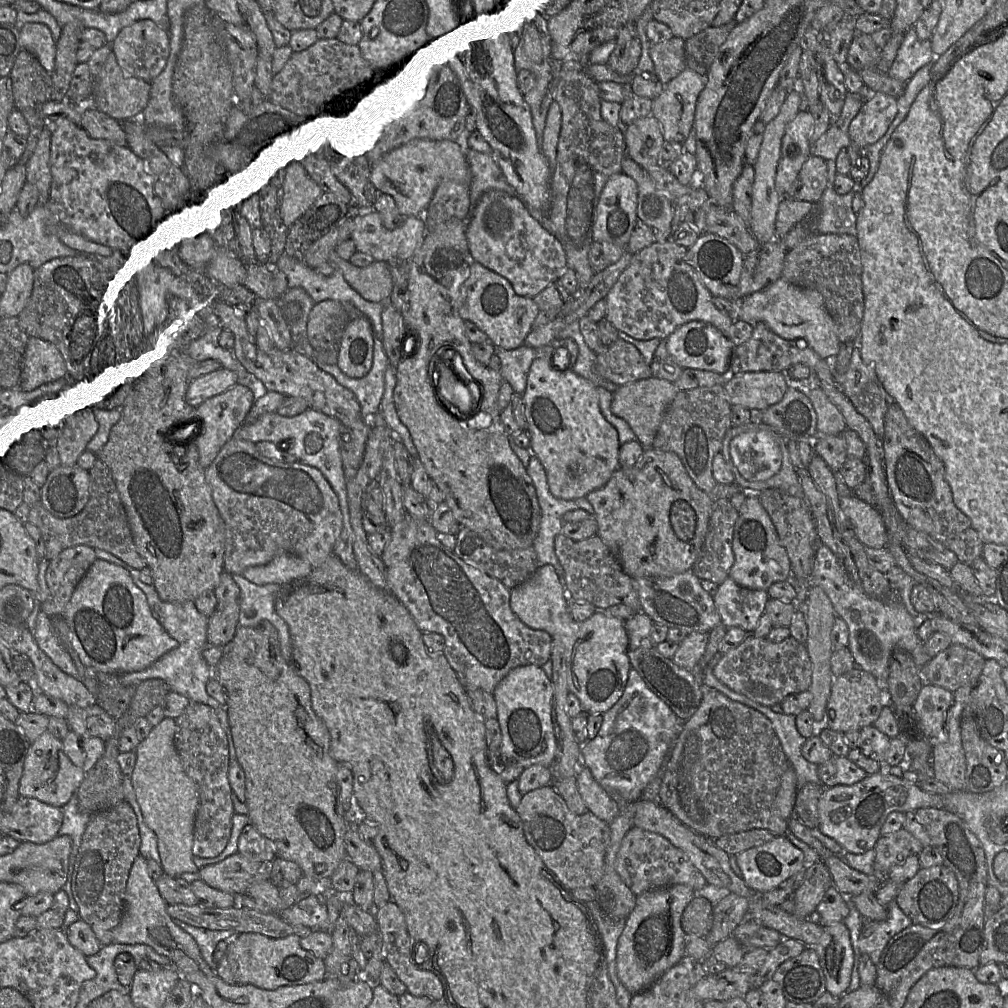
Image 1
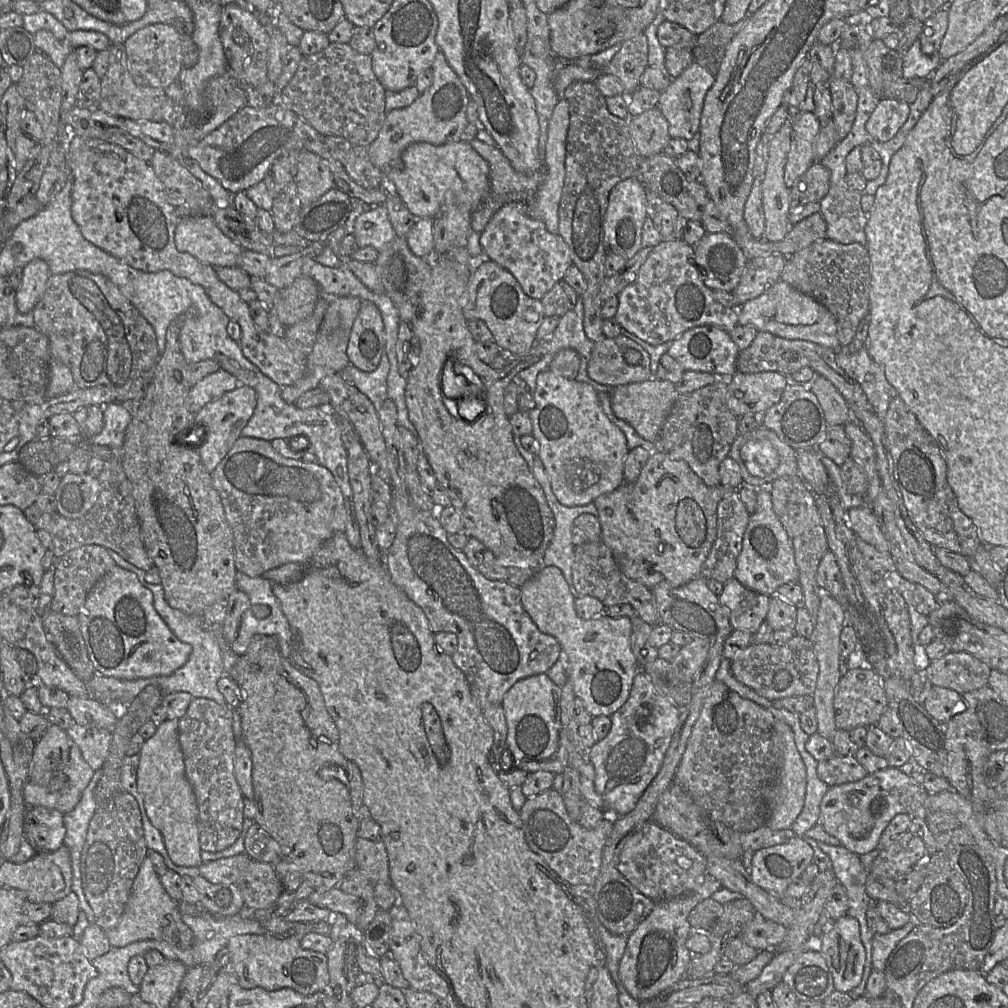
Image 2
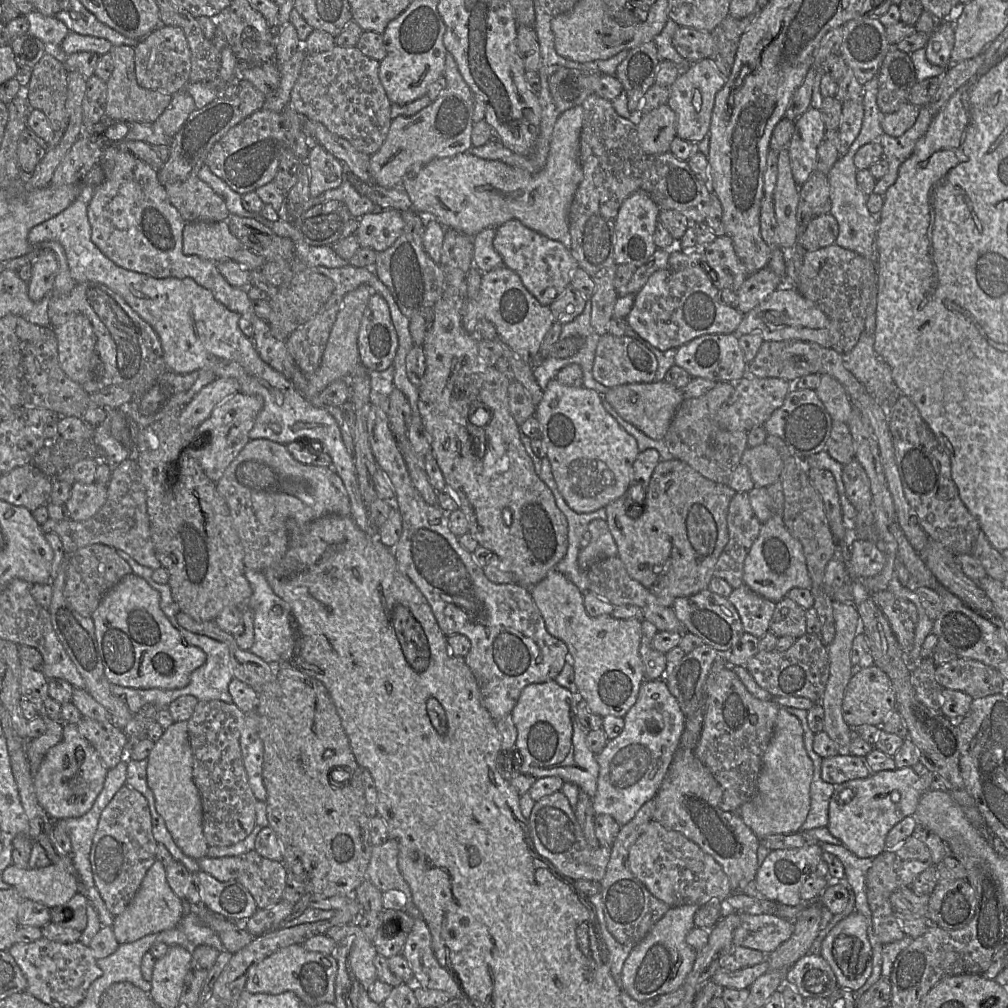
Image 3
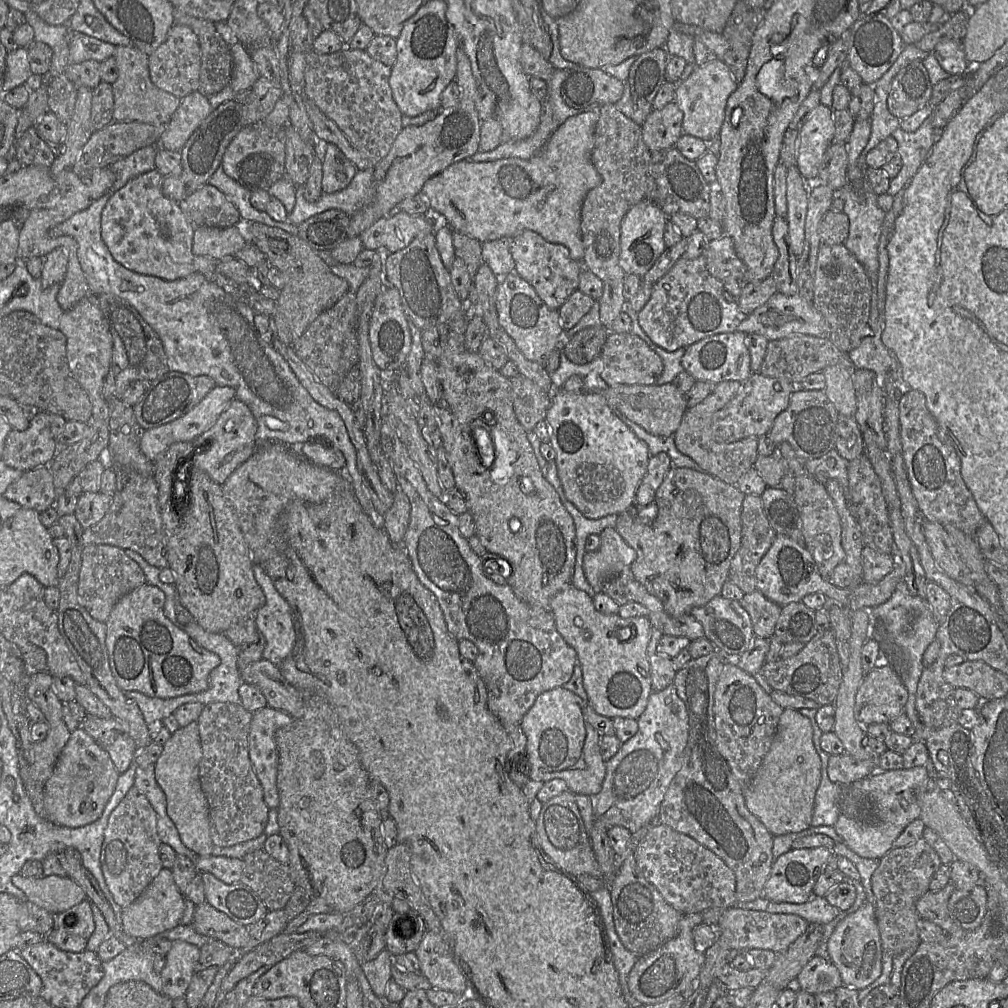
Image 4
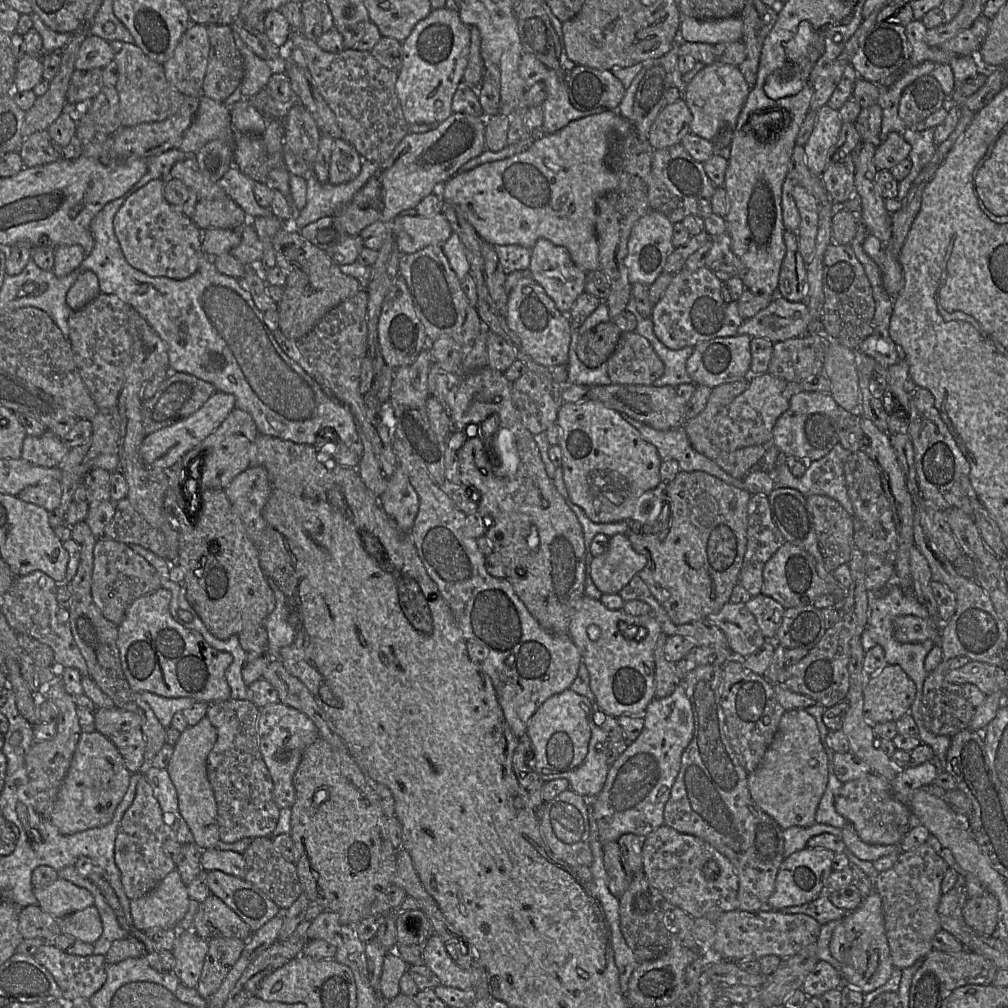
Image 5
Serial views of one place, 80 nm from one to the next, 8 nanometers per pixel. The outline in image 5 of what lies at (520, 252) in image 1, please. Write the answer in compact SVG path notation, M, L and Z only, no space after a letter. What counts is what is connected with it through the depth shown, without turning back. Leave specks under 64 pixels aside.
M538 239L530 250L531 259L528 271L531 278L545 290L557 309L567 315L579 295L585 292L586 272L573 263L566 248L557 246L549 240Z

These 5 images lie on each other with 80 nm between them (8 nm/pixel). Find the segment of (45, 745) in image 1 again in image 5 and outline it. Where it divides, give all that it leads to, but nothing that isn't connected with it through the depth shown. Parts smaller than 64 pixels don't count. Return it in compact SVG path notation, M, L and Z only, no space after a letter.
M97 731L82 732L61 783L50 822L64 835L109 824L127 792L131 775L119 750L108 738Z

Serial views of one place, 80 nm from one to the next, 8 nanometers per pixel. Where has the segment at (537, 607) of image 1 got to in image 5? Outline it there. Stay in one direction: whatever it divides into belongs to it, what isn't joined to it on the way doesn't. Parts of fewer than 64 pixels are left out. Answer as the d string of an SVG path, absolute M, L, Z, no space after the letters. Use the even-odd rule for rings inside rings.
M588 595L576 602L568 636L579 649L589 672L595 708L615 718L623 715L643 717L648 704L655 698L654 651L661 633L652 614L630 615L622 609L611 610ZM623 631L631 636L624 636Z

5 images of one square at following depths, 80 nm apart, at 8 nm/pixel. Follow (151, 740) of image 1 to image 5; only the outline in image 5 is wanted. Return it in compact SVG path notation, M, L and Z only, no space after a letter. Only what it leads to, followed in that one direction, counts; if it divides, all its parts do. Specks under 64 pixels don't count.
M208 718L189 726L173 746L173 755L166 768L178 795L179 812L188 824L194 843L206 850L216 847L219 839L217 804L207 776L207 758L217 741L217 731Z

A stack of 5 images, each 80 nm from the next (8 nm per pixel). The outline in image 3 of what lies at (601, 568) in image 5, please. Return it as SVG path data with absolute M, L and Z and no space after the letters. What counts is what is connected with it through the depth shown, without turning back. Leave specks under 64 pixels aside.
M594 519L589 525L587 532L591 536L590 542L582 546L578 555L578 564L584 570L605 558L618 557L618 548L611 535L608 525L603 519Z

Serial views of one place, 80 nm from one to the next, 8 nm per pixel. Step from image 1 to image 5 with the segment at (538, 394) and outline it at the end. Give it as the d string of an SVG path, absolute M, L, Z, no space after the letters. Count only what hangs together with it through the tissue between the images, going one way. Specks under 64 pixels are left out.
M588 398L579 403L564 402L558 411L556 425L560 429L558 446L562 451L561 467L563 471L563 480L570 500L579 506L585 512L587 517L595 523L613 523L621 521L636 521L639 523L645 523L641 520L633 520L633 515L635 513L638 502L639 504L644 505L645 501L648 503L649 498L653 498L653 496L658 498L662 495L662 485L660 485L660 465L663 460L659 456L656 447L647 442L642 437L640 432L622 417L620 412L607 407L604 403L598 400L591 398Z

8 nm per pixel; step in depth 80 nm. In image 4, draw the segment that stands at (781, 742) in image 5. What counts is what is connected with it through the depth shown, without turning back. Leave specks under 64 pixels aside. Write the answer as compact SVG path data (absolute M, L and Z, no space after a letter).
M784 709L768 753L745 786L745 804L775 837L811 826L816 791L821 782L821 759L813 743L810 720L798 710Z

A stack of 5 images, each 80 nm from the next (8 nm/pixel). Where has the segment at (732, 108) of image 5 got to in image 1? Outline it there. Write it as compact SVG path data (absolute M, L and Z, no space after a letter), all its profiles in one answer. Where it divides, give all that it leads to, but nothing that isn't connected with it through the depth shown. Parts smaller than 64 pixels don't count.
M686 67L653 99L651 114L659 121L665 141L683 143L687 139L694 126L698 96L706 83L706 75Z

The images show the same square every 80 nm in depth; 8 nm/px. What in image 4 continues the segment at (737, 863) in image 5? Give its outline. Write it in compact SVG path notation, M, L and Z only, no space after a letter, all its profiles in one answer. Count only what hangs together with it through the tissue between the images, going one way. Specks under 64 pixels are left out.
M713 651L691 659L676 671L673 685L688 713L689 733L682 753L682 765L672 779L660 805L657 823L685 834L703 845L733 871L738 903L763 897L763 889L774 861L774 836L745 804L745 786L734 775L717 743L714 721L714 693L723 665L738 656Z

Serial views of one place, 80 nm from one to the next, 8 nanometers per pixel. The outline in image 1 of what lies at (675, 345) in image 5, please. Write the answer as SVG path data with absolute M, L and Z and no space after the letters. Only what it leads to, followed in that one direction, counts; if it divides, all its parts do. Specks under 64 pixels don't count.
M667 240L632 255L630 264L604 298L604 319L637 340L665 340L676 328L691 321L709 323L729 339L735 317L718 310L712 297L688 261L688 248Z

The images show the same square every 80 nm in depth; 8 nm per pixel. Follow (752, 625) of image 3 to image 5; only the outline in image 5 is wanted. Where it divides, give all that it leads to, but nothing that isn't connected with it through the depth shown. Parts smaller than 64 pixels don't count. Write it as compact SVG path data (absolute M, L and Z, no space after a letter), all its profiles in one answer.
M763 593L752 596L745 606L754 615L766 640L774 641L786 608Z

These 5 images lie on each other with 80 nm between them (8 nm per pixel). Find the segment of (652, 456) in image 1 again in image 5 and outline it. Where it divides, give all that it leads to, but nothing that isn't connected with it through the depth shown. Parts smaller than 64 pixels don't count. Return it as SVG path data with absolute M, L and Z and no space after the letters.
M679 471L671 482L666 485L662 485L662 495L654 501L654 503L659 506L660 513L663 505L667 506L667 512L671 514L669 528L659 534L645 534L634 531L629 531L627 533L627 538L631 542L633 549L647 558L646 566L637 575L644 581L653 596L666 610L668 616L675 624L679 625L693 621L707 620L709 615L717 613L726 603L730 602L732 590L739 582L739 574L747 548L748 503L750 497L751 494L746 489L740 489L732 486L715 476L708 474L707 472Z

